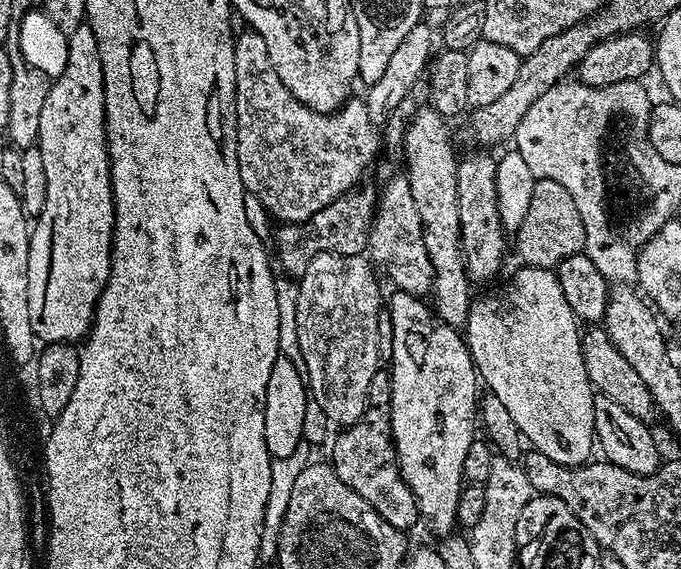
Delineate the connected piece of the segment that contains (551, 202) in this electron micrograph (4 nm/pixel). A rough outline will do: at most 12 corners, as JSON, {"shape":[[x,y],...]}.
{"shape":[[533,183],[514,240],[530,267],[555,269],[585,251],[566,186]]}

